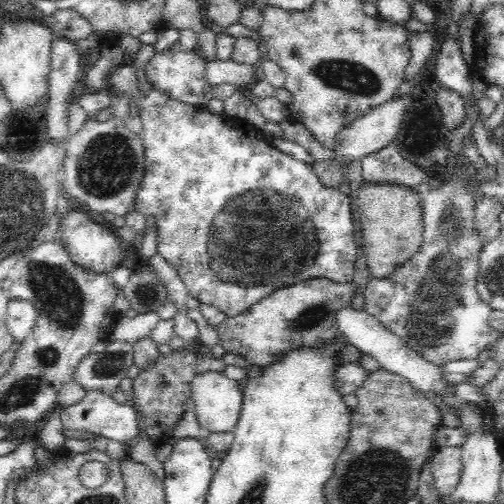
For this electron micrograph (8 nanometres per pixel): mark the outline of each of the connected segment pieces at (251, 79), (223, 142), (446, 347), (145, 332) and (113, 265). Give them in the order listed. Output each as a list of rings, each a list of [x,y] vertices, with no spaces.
[[[232,59],[206,62],[205,76],[208,86],[225,83],[236,88],[251,88],[257,82],[253,65],[238,64]]]
[[[123,63],[120,68],[117,65],[110,70],[106,79],[106,90],[117,94],[124,94],[126,98],[137,108],[142,120],[142,137],[144,147],[145,174],[134,200],[132,210],[142,213],[145,217],[152,216],[156,220],[157,253],[163,256],[168,263],[176,268],[179,277],[184,282],[189,296],[198,300],[199,304],[216,305],[226,317],[233,317],[260,302],[268,293],[279,288],[288,288],[296,283],[301,283],[312,278],[325,278],[334,282],[348,283],[352,281],[356,270],[356,254],[358,246],[354,240],[354,224],[352,223],[352,206],[350,197],[342,194],[339,188],[326,188],[314,172],[312,164],[306,164],[296,160],[265,141],[262,130],[250,125],[246,120],[229,118],[225,114],[214,115],[205,109],[196,109],[192,105],[174,100],[154,87],[148,88],[142,93],[139,90],[139,81],[136,77],[133,64]]]
[[[462,161],[459,163],[452,163],[454,166],[454,174],[448,182],[444,182],[439,188],[432,187],[432,189],[423,196],[422,198],[422,216],[423,216],[423,243],[421,244],[420,250],[416,252],[415,256],[412,256],[410,260],[406,260],[402,266],[396,268],[394,272],[388,278],[374,278],[369,276],[368,284],[366,284],[365,291],[363,292],[364,306],[363,309],[371,316],[376,317],[382,324],[384,329],[392,332],[400,340],[403,340],[412,350],[415,350],[422,358],[428,360],[432,364],[438,365],[439,367],[446,362],[454,362],[454,360],[472,360],[472,358],[478,359],[478,354],[484,352],[486,349],[490,349],[491,344],[494,344],[501,336],[502,333],[493,330],[488,323],[488,319],[491,313],[491,308],[488,304],[484,303],[478,295],[476,290],[477,274],[478,274],[478,256],[480,256],[480,248],[483,244],[480,241],[480,235],[476,231],[476,223],[474,223],[474,208],[476,208],[476,188],[480,183],[475,182],[475,171],[472,169],[470,164],[464,165]]]
[[[157,312],[148,314],[138,313],[134,317],[119,317],[119,320],[110,328],[107,338],[104,340],[106,344],[116,342],[116,340],[130,342],[134,344],[143,336],[148,336],[152,330],[158,325],[161,318]]]
[[[68,206],[69,211],[60,216],[58,235],[73,263],[94,274],[112,273],[122,262],[122,249],[116,233],[88,218],[87,211],[78,206]]]

